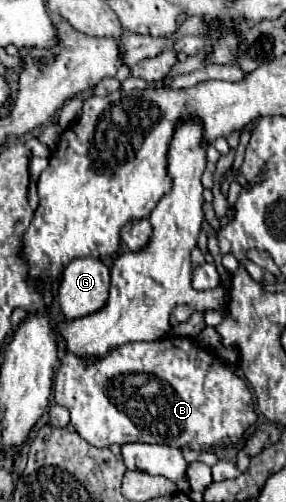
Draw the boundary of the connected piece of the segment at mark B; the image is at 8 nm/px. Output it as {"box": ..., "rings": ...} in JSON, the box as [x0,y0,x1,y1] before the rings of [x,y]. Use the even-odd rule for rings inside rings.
{"box":[54,336,256,450],"rings":[[[170,336],[154,342],[134,342],[112,348],[104,356],[82,358],[68,352],[54,378],[54,400],[70,412],[70,424],[92,446],[108,448],[128,442],[166,444],[174,448],[188,446],[190,450],[224,448],[236,442],[242,432],[256,420],[252,410],[252,394],[232,368],[224,366],[210,350],[192,338]]]}

